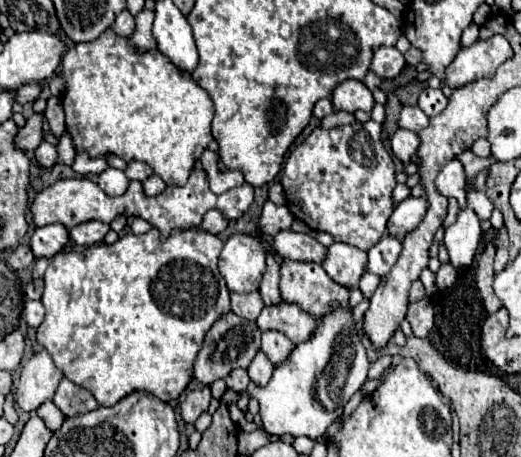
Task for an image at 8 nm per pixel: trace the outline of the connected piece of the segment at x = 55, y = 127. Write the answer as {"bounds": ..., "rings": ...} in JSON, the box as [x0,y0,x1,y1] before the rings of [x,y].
{"bounds":[44,96,66,140],"rings":[[[52,96],[52,98],[48,100],[48,106],[46,106],[44,114],[46,114],[46,118],[48,118],[50,132],[60,140],[62,134],[64,134],[64,130],[66,130],[66,126],[64,126],[64,110],[62,110],[60,100]]]}

